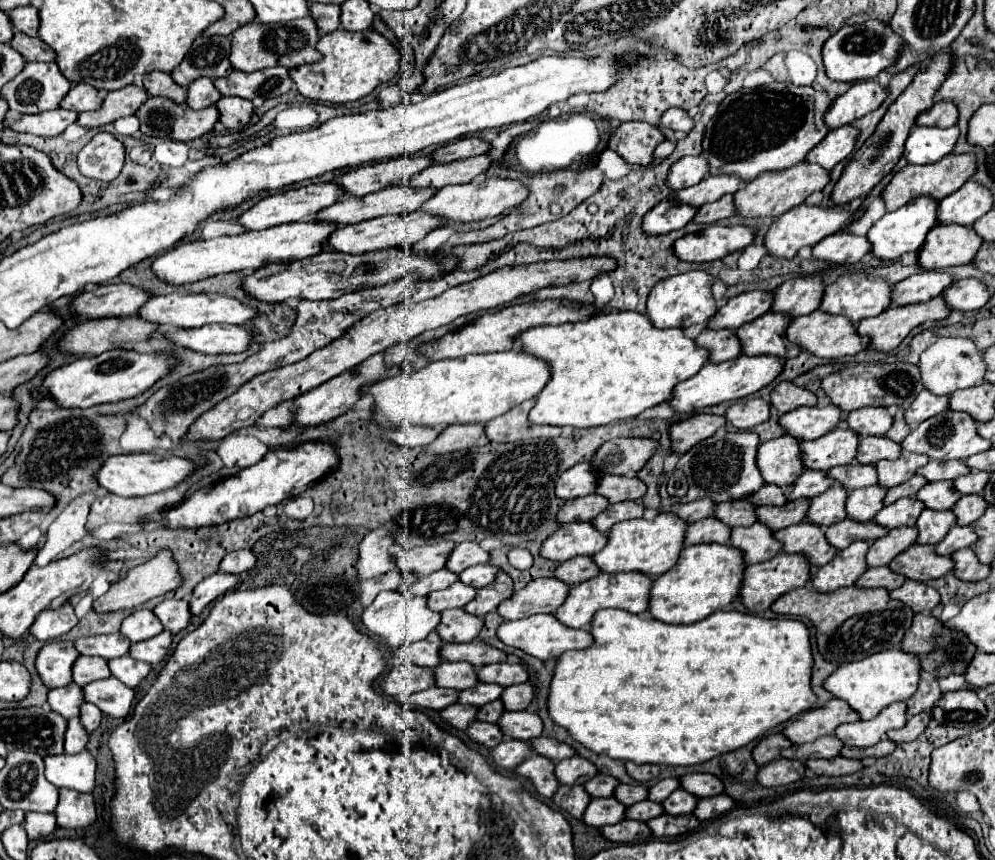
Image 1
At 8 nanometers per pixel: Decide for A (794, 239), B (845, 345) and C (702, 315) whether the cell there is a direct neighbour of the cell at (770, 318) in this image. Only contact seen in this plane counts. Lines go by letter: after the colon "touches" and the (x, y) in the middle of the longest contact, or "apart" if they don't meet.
A: apart
B: touches (788, 340)
C: apart

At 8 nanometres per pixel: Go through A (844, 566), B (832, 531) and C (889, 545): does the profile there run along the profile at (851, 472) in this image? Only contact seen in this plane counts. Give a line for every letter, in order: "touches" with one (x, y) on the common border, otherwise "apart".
A: apart
B: apart
C: apart

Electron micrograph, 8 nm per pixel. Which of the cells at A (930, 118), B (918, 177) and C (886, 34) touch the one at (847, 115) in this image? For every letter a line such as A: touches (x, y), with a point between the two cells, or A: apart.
A: apart
B: apart
C: touches (864, 79)

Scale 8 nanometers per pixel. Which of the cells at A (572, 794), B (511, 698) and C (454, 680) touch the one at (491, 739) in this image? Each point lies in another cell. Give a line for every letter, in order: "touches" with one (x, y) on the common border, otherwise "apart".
A: apart
B: apart
C: apart

